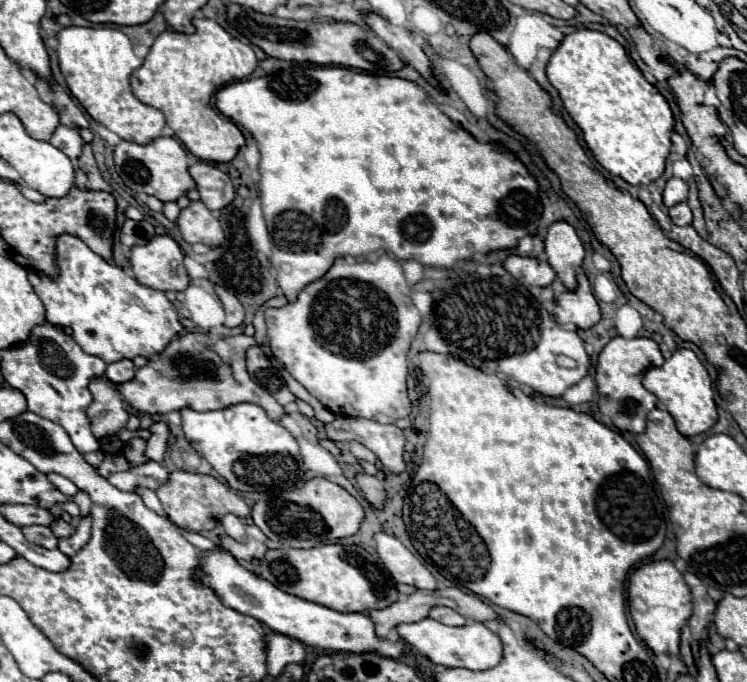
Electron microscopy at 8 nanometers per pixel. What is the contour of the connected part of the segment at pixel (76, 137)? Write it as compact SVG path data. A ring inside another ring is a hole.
M58 125L56 131L54 131L54 135L52 135L52 139L50 139L50 143L52 143L56 149L64 151L74 163L76 163L78 157L82 155L82 145L84 145L84 141L82 141L82 137L80 137L80 133L78 133L76 127Z

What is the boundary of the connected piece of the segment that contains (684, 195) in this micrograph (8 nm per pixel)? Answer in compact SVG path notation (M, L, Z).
M680 177L668 179L662 197L664 197L666 207L674 207L674 205L678 205L682 201L688 201L688 183L684 179L680 179Z

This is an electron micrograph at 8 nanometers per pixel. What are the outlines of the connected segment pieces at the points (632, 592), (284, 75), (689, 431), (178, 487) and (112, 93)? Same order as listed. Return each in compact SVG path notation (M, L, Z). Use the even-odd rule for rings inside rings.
M670 559L648 561L636 567L628 581L628 607L637 635L654 653L678 655L680 629L692 615L692 593L684 581L684 575L674 567Z
M292 63L292 67L270 73L258 79L242 79L228 83L216 93L216 107L222 115L230 117L234 123L248 129L260 149L260 201L268 231L272 235L272 265L278 271L278 285L284 291L288 301L298 297L308 283L320 279L334 263L336 257L344 255L366 255L376 249L386 249L396 255L396 259L416 259L422 265L430 267L452 267L460 259L470 259L474 253L490 253L502 247L516 247L518 239L526 235L536 235L538 221L542 217L542 203L538 197L538 181L528 171L528 167L510 151L504 149L502 143L482 143L472 133L454 123L448 115L444 115L436 103L426 95L426 91L406 79L388 77L388 75L372 75L348 67L320 67L314 63Z
M678 349L664 365L650 367L642 379L642 385L658 397L660 405L672 415L678 431L684 437L708 431L718 419L710 375L702 361L696 357L696 353L690 349Z
M172 471L170 479L158 487L158 499L162 501L162 507L168 515L168 519L182 527L182 529L190 529L190 531L208 531L214 529L214 525L226 515L226 513L234 513L238 517L248 517L250 515L250 507L244 503L244 499L230 489L226 483L218 481L212 475L204 475L204 473L190 473L190 471Z
M64 27L58 35L60 71L70 93L80 101L92 119L120 135L124 141L138 145L152 143L162 135L166 119L158 109L140 103L130 89L130 75L142 65L134 55L132 41L114 27Z

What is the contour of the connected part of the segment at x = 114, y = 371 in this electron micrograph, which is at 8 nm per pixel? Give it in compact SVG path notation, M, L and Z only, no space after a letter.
M122 359L122 361L116 361L116 363L108 365L106 377L110 381L114 381L116 385L120 385L120 383L126 383L126 381L134 379L134 371L136 371L134 363L130 359Z

